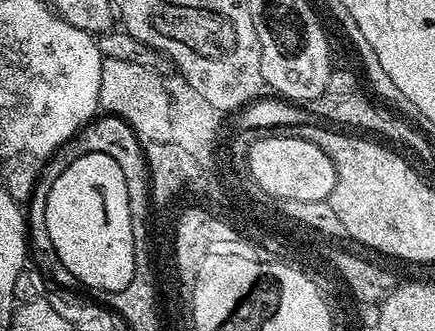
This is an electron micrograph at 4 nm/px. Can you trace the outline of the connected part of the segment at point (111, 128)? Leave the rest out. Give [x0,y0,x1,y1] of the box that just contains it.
[28,113,147,259]

